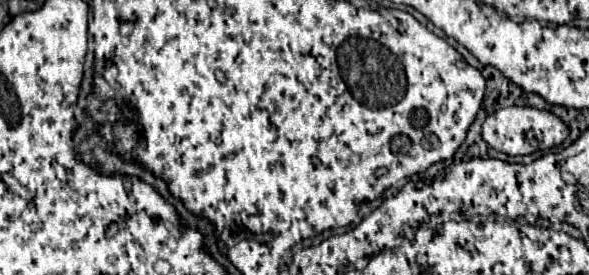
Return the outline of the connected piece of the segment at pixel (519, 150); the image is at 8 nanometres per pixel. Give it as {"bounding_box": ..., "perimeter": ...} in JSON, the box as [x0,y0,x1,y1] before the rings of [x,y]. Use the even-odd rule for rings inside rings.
{"bounding_box":[481,106,569,156],"perimeter":[[[511,106],[511,108],[503,108],[503,110],[489,114],[483,122],[481,136],[497,152],[503,152],[507,156],[527,156],[527,154],[533,154],[537,150],[547,150],[547,148],[559,146],[569,136],[569,130],[551,112],[543,112],[537,108],[529,108],[529,106],[527,108]],[[495,124],[497,124],[497,130],[495,130]],[[507,124],[517,124],[517,130],[509,130]],[[545,136],[547,136],[547,140],[545,140]]]}

